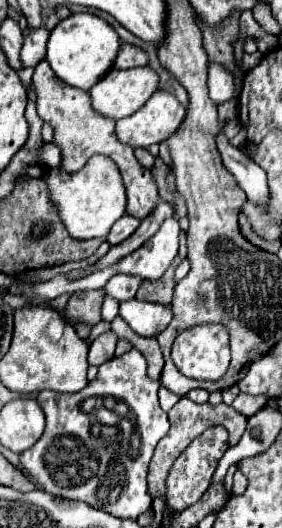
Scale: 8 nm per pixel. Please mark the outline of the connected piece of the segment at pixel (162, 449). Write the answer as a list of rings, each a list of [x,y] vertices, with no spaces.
[[[181,398],[171,410],[169,410],[169,422],[171,422],[171,430],[165,438],[161,438],[161,442],[157,444],[157,450],[153,454],[153,460],[151,460],[151,466],[149,466],[149,474],[147,474],[147,480],[149,480],[149,494],[151,498],[163,498],[165,500],[165,492],[167,492],[167,486],[165,486],[165,478],[169,476],[169,470],[175,462],[175,458],[181,456],[181,452],[185,452],[185,448],[189,446],[189,442],[193,442],[193,438],[197,438],[201,432],[205,432],[207,428],[211,426],[223,426],[227,432],[229,432],[229,446],[237,444],[241,434],[245,432],[248,418],[235,412],[231,406],[227,404],[219,404],[219,406],[211,406],[211,404],[195,404],[191,402],[189,398]]]

